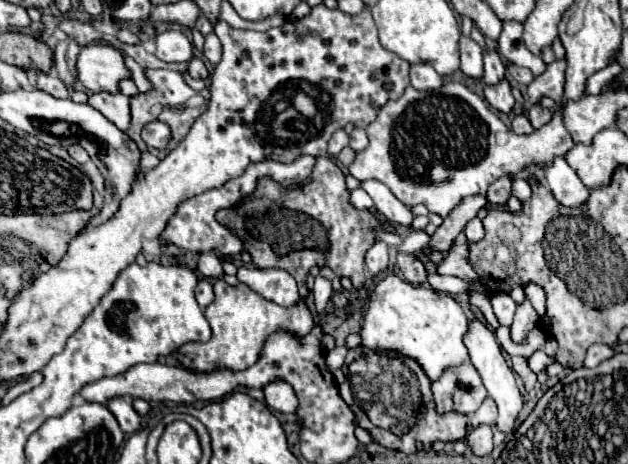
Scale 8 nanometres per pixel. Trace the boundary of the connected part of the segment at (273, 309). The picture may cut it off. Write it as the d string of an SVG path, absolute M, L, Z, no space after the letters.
M218 279L214 283L216 299L204 309L208 323L212 327L212 339L206 343L184 343L178 349L178 361L182 367L192 371L214 371L220 367L226 369L246 369L258 361L260 349L270 333L274 331L294 331L296 335L306 335L314 325L314 315L304 301L298 301L292 307L282 307L274 301L266 301L262 295L252 291L248 285L228 285L226 281Z

